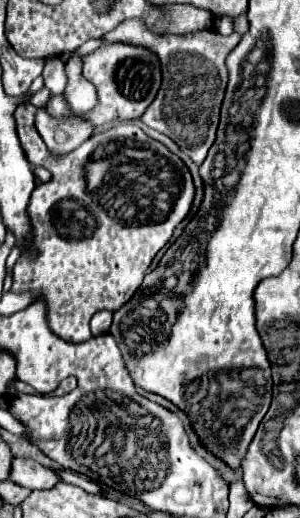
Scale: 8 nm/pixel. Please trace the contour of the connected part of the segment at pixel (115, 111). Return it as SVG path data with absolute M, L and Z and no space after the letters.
M107 44L83 56L83 76L97 88L97 106L89 114L75 114L65 102L63 94L51 95L46 105L49 114L55 118L77 116L83 120L91 120L97 126L113 120L137 120L153 102L161 84L161 70L155 54L147 52L145 48L135 48L127 44Z

